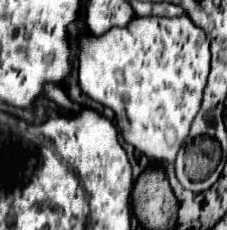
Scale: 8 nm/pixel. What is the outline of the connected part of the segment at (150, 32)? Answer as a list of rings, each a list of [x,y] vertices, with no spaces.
[[[135,17],[127,27],[115,27],[101,37],[81,37],[77,73],[81,89],[97,103],[113,109],[117,129],[127,143],[151,161],[175,161],[199,111],[209,75],[209,59],[209,39],[189,17]]]

